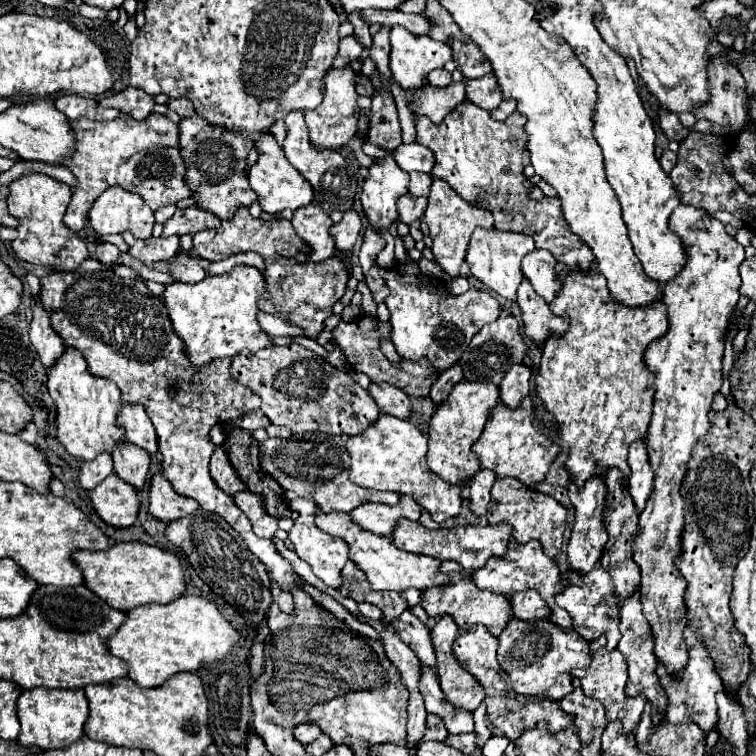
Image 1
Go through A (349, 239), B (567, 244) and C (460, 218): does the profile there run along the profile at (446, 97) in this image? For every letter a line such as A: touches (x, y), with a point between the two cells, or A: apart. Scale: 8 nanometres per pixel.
A: apart
B: touches (445, 117)
C: apart

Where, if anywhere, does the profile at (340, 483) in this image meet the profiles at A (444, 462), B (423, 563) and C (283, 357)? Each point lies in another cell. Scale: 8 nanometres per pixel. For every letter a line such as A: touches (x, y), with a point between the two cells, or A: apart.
A: apart
B: touches (334, 511)
C: touches (321, 432)

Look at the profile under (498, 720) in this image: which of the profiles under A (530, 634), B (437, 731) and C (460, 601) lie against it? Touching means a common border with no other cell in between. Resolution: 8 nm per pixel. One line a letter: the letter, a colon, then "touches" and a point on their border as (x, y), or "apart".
A: touches (511, 681)
B: apart
C: touches (485, 628)

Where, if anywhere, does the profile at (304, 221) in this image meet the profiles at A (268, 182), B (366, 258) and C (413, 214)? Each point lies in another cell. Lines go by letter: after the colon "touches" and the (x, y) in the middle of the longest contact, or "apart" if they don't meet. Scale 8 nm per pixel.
A: touches (302, 206)
B: apart
C: apart

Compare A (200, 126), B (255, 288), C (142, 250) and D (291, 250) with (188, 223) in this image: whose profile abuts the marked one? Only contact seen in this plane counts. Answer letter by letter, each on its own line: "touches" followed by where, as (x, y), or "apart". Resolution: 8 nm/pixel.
A: touches (210, 211)
B: apart
C: touches (170, 235)
D: touches (209, 228)

